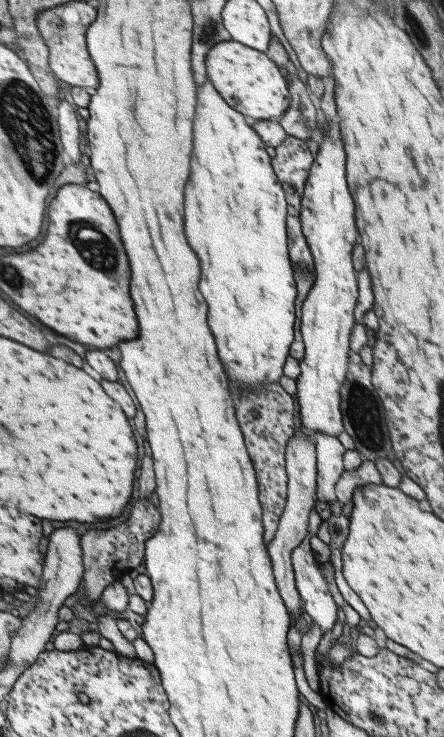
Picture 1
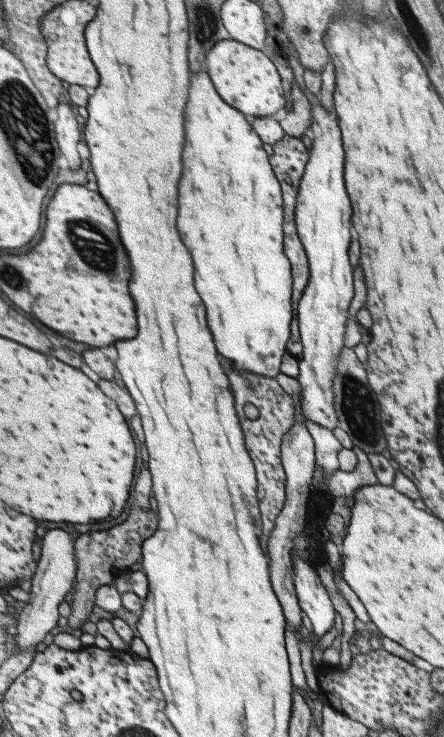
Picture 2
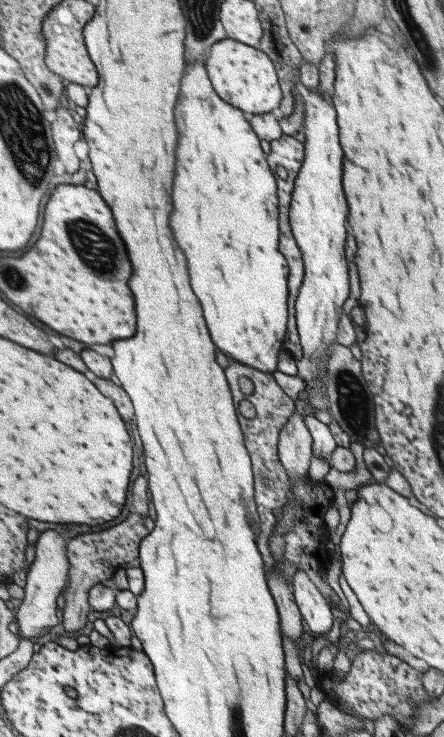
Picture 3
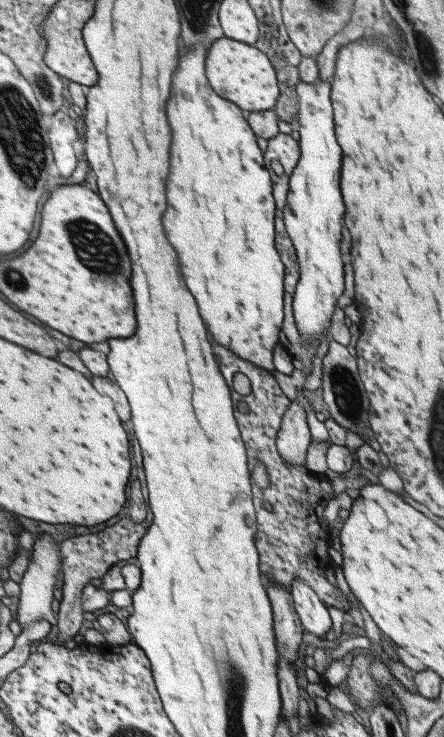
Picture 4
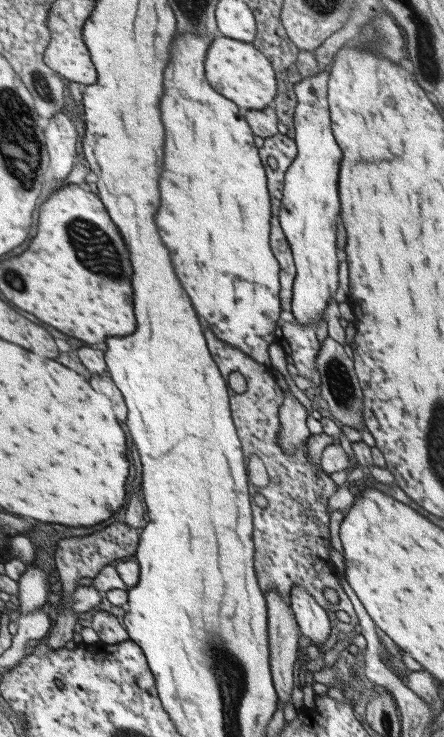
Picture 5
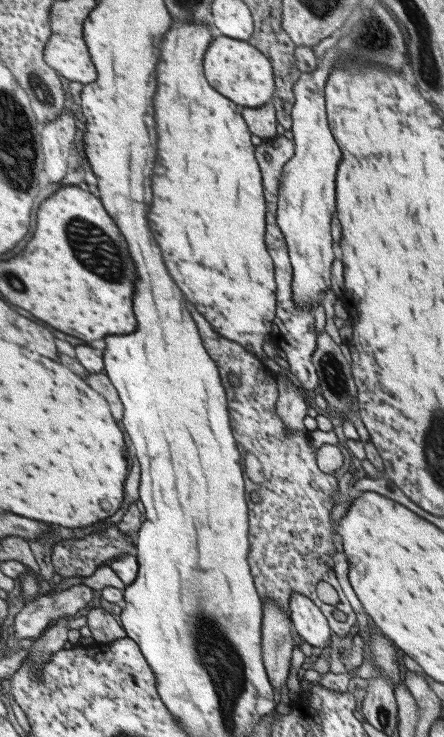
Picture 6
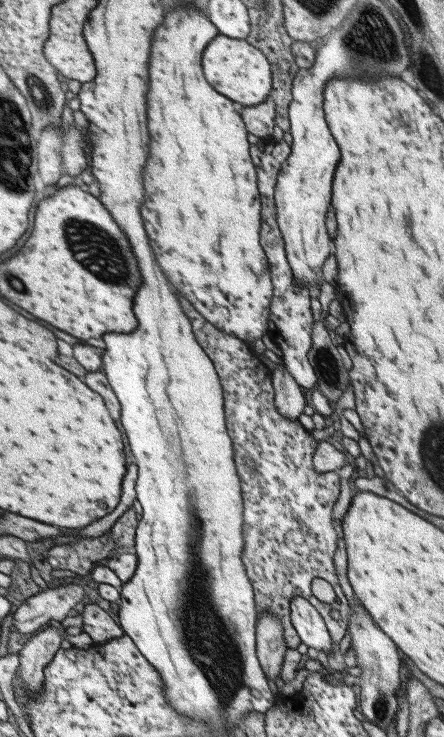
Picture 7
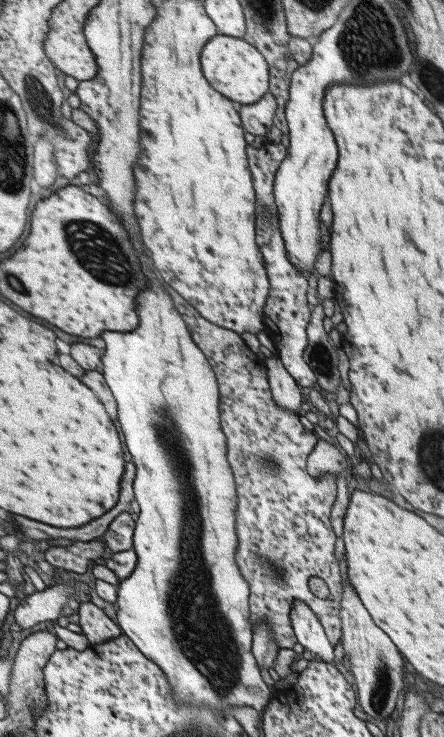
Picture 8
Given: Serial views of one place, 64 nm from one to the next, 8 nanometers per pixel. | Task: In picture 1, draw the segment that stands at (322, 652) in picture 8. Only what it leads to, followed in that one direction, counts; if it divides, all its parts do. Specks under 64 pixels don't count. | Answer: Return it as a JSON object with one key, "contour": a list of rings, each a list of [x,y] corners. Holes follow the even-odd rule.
{"contour":[[[315,509],[309,516],[309,530],[303,542],[293,551],[292,561],[296,572],[297,588],[303,598],[304,612],[314,623],[321,626],[322,632],[333,630],[337,622],[337,604],[333,602],[333,596],[327,588],[327,582],[323,578],[322,567],[315,558],[315,552],[311,549],[309,538],[315,537],[321,519]]]}

